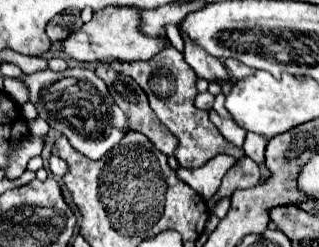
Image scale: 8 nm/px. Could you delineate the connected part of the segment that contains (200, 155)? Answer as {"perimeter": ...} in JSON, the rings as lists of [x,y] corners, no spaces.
{"perimeter":[[[174,47],[164,49],[162,53],[158,53],[156,57],[152,57],[150,61],[134,61],[134,63],[124,63],[124,61],[112,61],[112,67],[118,73],[130,75],[148,95],[150,99],[150,107],[154,109],[154,113],[158,115],[158,119],[178,137],[180,145],[176,149],[176,159],[182,167],[202,167],[204,163],[208,163],[212,157],[216,157],[218,153],[226,153],[232,157],[242,157],[242,149],[234,147],[230,141],[226,141],[220,131],[210,123],[208,115],[202,115],[202,111],[198,111],[192,103],[192,99],[196,97],[196,73],[190,69],[190,65],[186,65],[184,57],[180,51],[176,51]]]}

